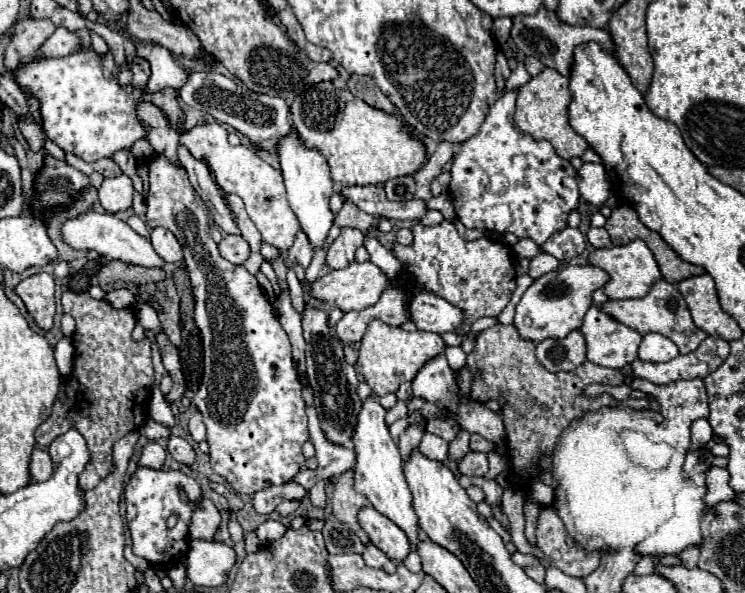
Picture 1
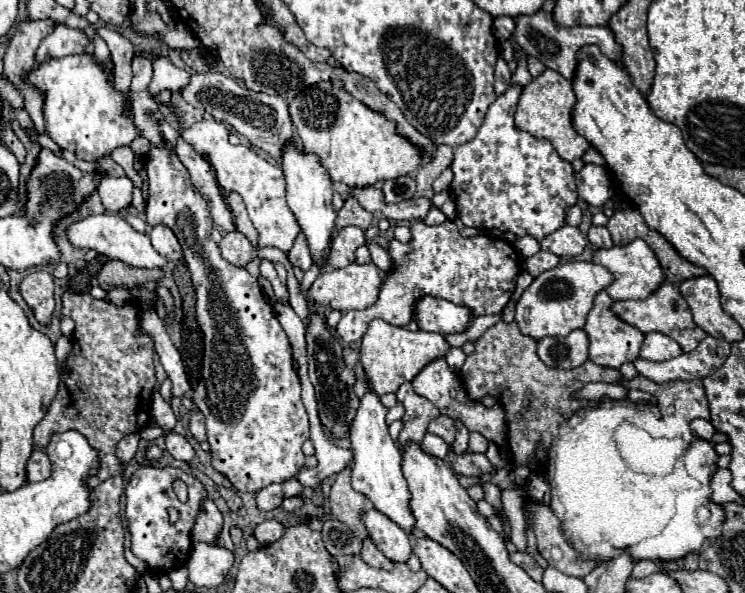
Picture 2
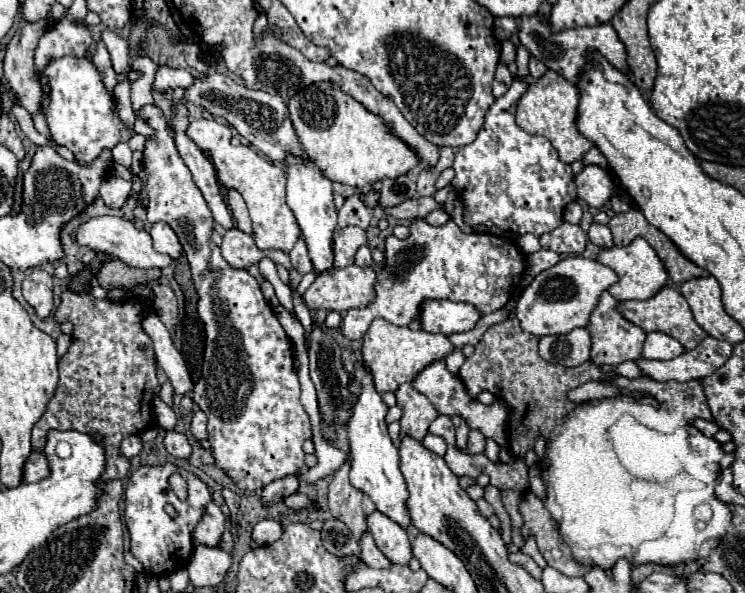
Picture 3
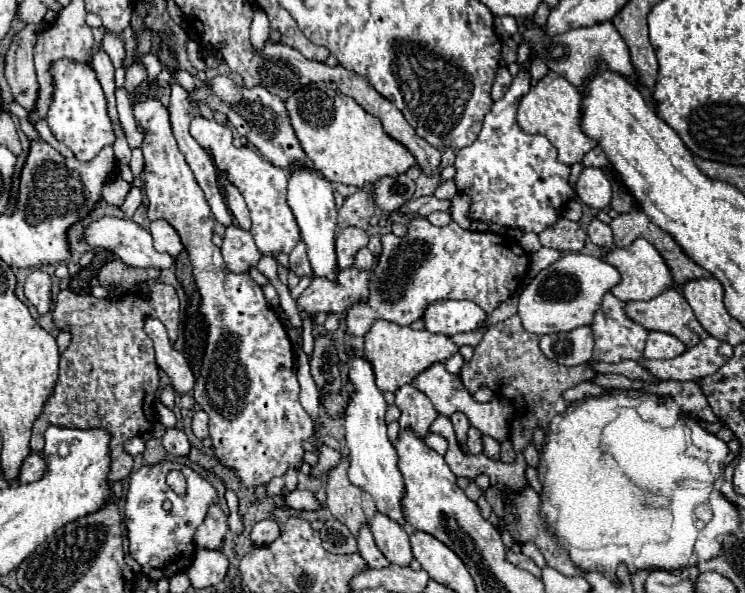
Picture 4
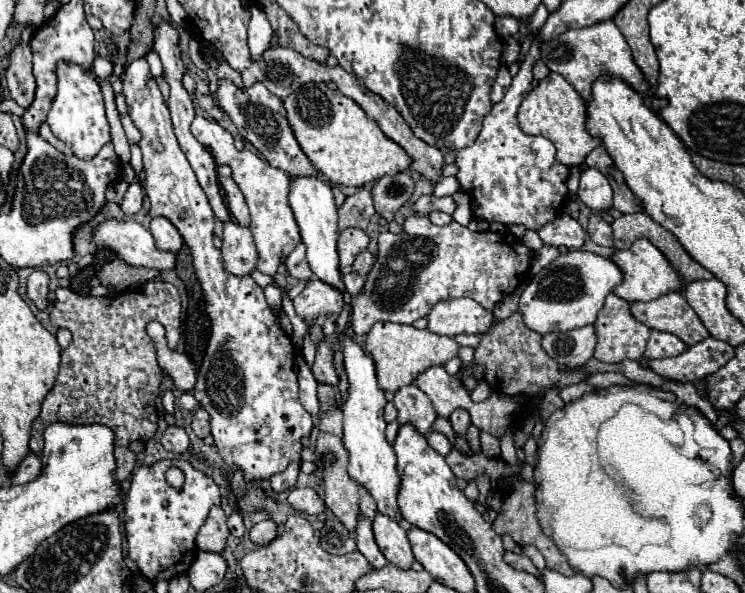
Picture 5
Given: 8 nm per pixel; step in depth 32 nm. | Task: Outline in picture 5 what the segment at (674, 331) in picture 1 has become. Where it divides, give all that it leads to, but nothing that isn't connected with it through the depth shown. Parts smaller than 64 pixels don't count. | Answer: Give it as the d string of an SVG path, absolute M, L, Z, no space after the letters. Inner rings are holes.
M680 292L662 294L650 302L632 302L630 312L650 330L670 332L678 336L686 346L694 346L710 336Z

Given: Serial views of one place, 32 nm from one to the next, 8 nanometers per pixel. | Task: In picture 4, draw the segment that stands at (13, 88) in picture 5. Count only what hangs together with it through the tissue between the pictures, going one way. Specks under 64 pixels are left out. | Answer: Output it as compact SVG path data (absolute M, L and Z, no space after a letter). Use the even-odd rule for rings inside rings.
M46 22L40 24L26 24L14 38L12 44L4 56L4 72L6 80L12 88L14 100L32 112L36 108L36 96L38 96L38 80L36 70L32 62L32 50L36 44L36 36L40 30L44 30Z

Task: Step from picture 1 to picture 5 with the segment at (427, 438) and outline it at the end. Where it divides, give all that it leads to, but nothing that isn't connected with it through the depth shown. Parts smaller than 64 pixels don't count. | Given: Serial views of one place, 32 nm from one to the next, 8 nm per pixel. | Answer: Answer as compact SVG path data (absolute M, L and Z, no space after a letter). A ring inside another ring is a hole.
M428 432L428 444L440 454L440 456L446 456L448 450L450 450L450 442L444 434L440 432Z

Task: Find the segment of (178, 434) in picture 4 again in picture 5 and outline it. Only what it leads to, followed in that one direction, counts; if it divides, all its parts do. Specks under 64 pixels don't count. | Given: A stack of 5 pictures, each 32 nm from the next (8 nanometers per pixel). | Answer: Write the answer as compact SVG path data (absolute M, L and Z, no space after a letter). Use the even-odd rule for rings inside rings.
M168 426L168 428L166 428L166 432L164 432L164 436L162 436L162 446L164 446L168 452L184 454L184 452L190 448L188 434L184 432L184 428Z

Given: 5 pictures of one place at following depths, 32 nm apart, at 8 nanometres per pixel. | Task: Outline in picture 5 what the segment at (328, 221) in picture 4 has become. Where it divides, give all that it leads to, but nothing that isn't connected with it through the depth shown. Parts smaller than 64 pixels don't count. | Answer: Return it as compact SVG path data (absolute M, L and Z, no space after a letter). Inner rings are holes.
M294 176L290 178L290 194L288 194L290 208L294 212L294 218L300 228L302 242L306 244L306 258L316 278L342 288L340 280L340 268L338 268L338 252L336 252L336 240L338 240L338 228L336 228L336 204L332 186L316 176Z

